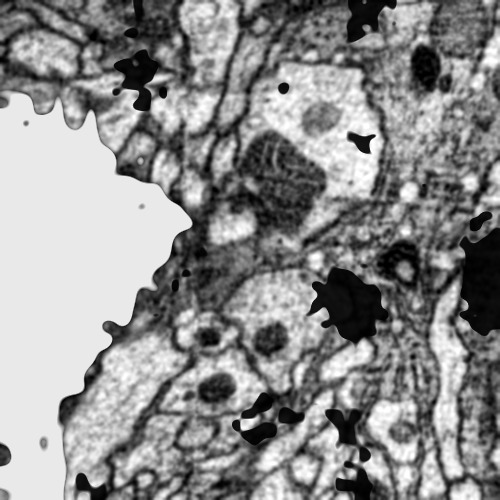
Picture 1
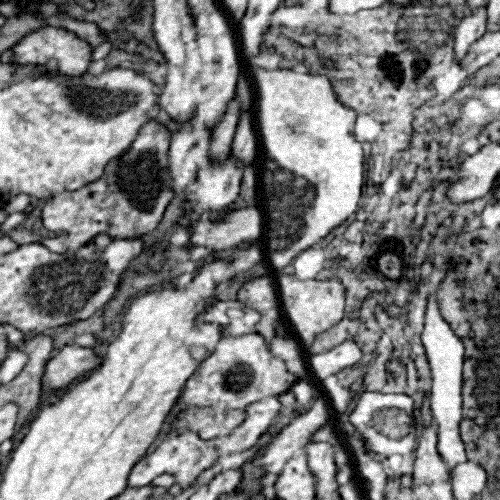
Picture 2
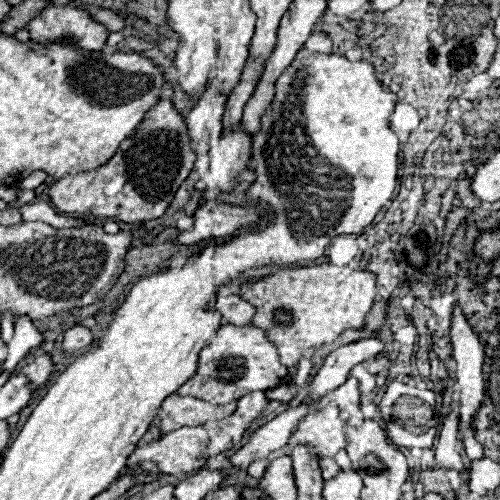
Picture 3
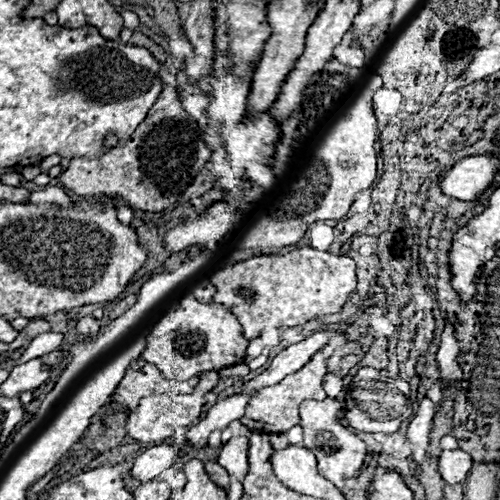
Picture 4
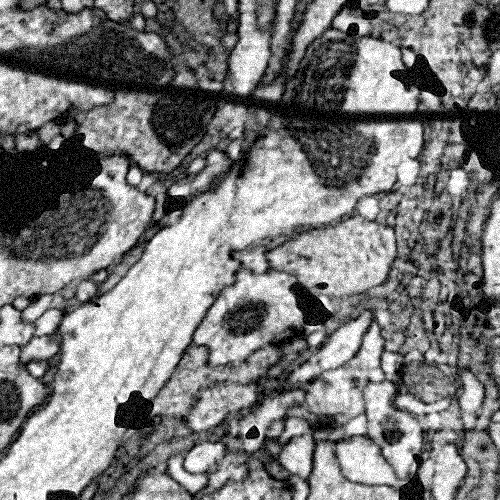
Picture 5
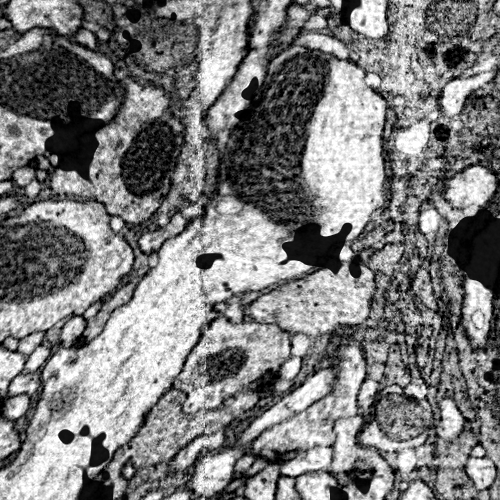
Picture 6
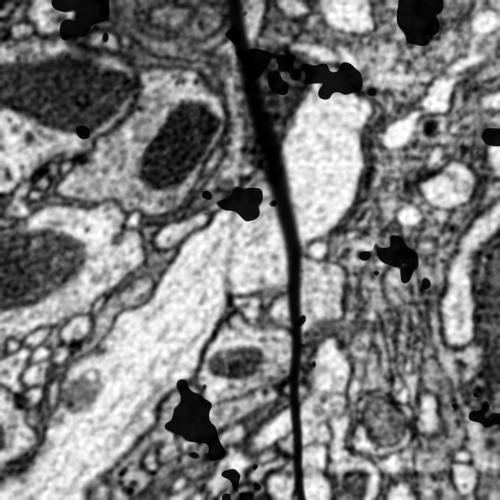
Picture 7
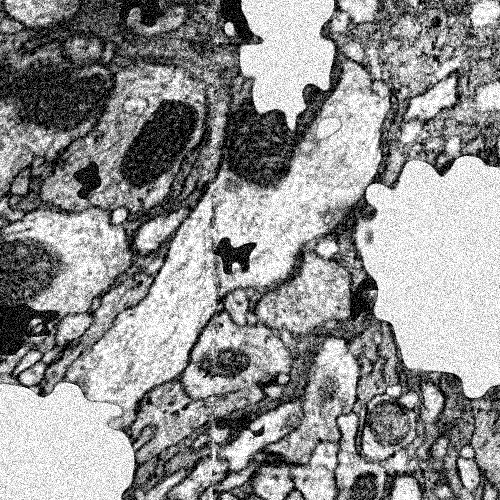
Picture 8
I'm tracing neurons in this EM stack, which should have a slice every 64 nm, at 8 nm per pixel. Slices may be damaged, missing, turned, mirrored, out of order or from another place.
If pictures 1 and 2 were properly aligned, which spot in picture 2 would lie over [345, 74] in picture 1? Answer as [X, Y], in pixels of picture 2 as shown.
[309, 81]

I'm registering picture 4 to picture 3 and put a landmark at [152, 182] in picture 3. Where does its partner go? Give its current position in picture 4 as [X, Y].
[165, 171]

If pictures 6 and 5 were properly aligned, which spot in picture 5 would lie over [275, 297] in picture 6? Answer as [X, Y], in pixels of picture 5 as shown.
[298, 247]

